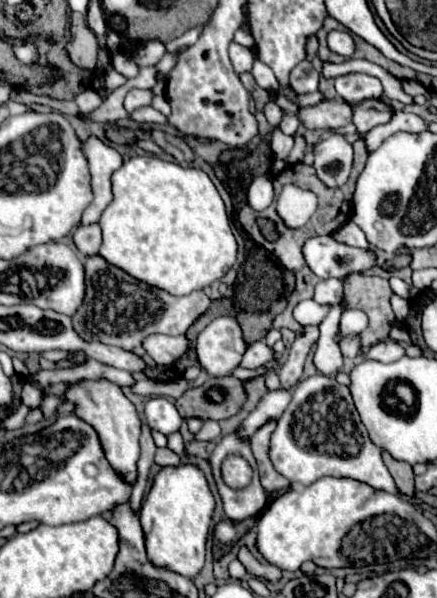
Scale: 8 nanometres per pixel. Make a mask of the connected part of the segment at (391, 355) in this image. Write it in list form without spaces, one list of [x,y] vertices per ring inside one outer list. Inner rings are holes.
[[[386,338],[384,342],[372,344],[364,354],[366,360],[378,360],[378,362],[394,362],[402,356],[404,356],[404,346],[390,340],[390,338]]]

